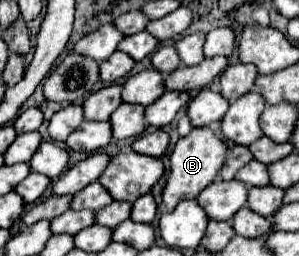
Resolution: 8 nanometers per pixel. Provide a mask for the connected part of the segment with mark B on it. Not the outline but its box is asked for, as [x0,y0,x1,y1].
[161,127,227,211]

